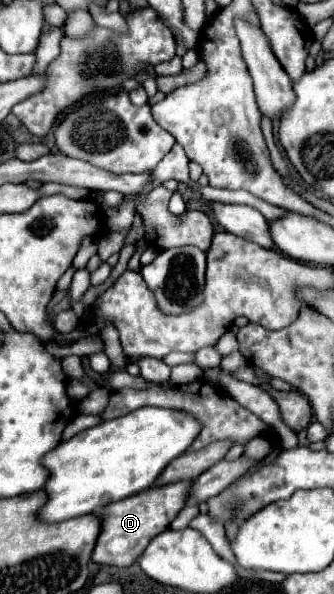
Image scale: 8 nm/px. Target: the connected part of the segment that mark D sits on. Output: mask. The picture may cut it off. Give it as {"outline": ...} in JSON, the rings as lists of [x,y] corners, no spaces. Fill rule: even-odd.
{"outline":[[[190,480],[174,482],[166,486],[152,486],[140,494],[132,494],[124,500],[108,504],[100,510],[102,516],[102,534],[96,542],[92,560],[98,564],[112,566],[130,566],[146,550],[150,540],[170,528],[172,520],[186,506],[186,490],[190,490]]]}

